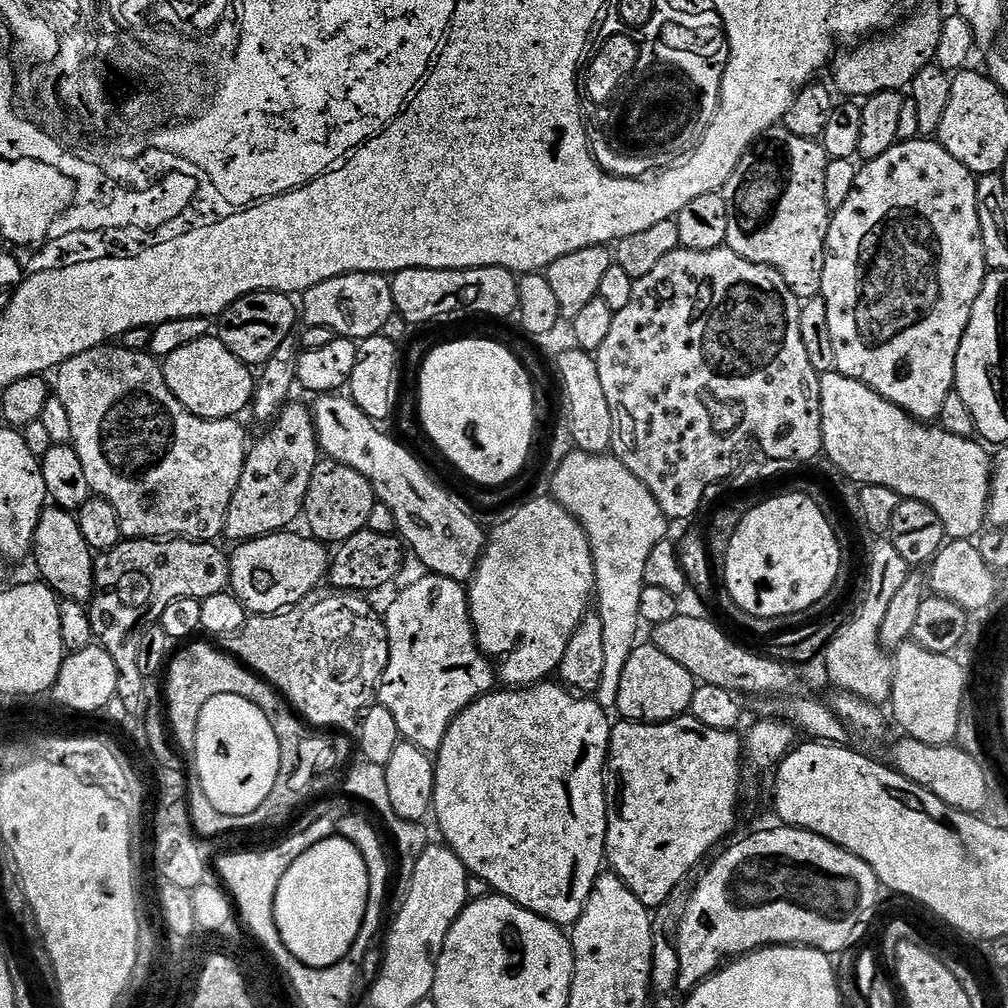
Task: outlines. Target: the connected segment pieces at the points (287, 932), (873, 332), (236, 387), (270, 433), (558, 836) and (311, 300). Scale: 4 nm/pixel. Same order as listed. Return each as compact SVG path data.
M337 834L318 842L290 870L276 891L276 922L286 949L308 967L332 967L351 953L368 904L368 875L362 854Z
M932 138L900 140L893 148L886 150L886 154L867 161L863 167L857 171L854 190L850 190L850 198L846 198L846 202L842 202L842 206L831 213L824 251L824 273L820 295L824 297L826 314L830 317L835 371L841 372L846 378L854 378L870 386L870 390L882 394L882 398L886 398L903 412L909 412L915 420L932 422L939 417L942 402L946 402L946 398L954 390L958 346L962 342L962 334L966 334L966 326L970 322L974 302L984 285L984 277L990 271L984 257L982 230L978 222L977 177L969 168L962 166L958 158L950 155L939 142Z
M216 334L198 338L198 342L182 346L182 350L174 350L174 354L163 357L162 367L166 386L170 386L174 398L182 402L187 412L193 412L209 422L239 417L239 412L251 405L252 395L256 392L257 377L253 369L242 363Z
M307 403L285 404L263 432L264 437L248 449L238 490L234 490L234 498L230 498L224 519L223 535L229 536L232 542L257 540L291 529L295 525L292 523L301 519L310 478L322 459L316 423Z
M541 682L527 688L515 690L493 690L487 696L479 696L466 710L454 718L446 730L446 738L439 752L434 756L436 777L434 778L434 798L432 812L436 824L440 827L443 843L458 854L469 874L486 878L493 893L513 900L518 906L546 918L557 926L571 926L582 914L590 898L590 890L600 877L606 864L604 843L608 829L608 797L606 795L606 765L608 763L608 743L612 740L613 721L608 720L609 713L595 699L585 698L569 690L559 682Z
M351 272L330 278L309 288L302 300L302 320L307 327L326 326L326 330L335 332L337 337L357 342L381 335L387 320L396 312L391 279L378 272Z

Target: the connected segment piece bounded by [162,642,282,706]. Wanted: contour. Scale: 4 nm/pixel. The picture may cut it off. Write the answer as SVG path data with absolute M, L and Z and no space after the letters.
M189 643L188 656L184 656L184 676L176 676L176 663L171 659L166 664L163 699L172 696L172 700L204 700L210 702L214 698L212 692L218 694L238 694L238 698L246 698L261 706L281 703L282 697L268 681L262 679L257 672L240 663L235 656L227 651L219 652L208 644Z

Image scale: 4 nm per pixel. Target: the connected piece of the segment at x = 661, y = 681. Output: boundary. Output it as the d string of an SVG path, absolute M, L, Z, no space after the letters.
M650 642L641 643L630 654L626 666L622 670L622 682L618 685L618 698L616 699L615 711L626 720L635 720L637 724L661 724L667 720L673 720L685 715L692 707L694 690L697 680L683 666L678 666L667 654L662 654Z

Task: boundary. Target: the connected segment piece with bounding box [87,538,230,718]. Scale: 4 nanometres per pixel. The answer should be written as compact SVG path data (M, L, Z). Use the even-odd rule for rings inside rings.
M187 538L158 540L121 539L118 546L95 557L92 577L94 591L87 605L93 637L118 666L116 696L123 701L129 717L143 717L146 707L146 679L138 670L138 650L146 630L160 622L163 612L178 599L205 600L229 587L226 552L212 542Z

